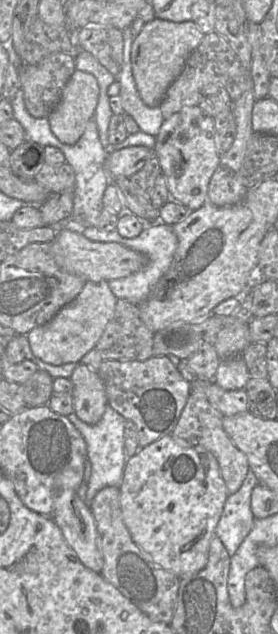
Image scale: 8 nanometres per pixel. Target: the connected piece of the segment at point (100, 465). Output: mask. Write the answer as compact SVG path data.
M107 406L102 418L95 425L88 425L80 421L74 414L68 415L68 417L82 434L87 446L84 481L77 490L76 495L89 505L101 489L107 486L119 488L125 464L128 460L124 451L126 420L110 406Z

